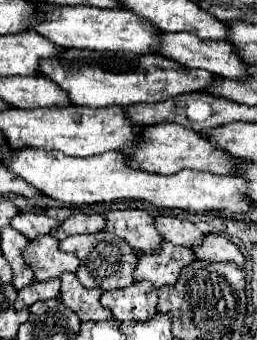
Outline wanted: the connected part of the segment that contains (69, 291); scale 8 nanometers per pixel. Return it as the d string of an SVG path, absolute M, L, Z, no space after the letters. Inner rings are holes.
M62 273L62 303L72 309L80 321L106 321L112 319L112 311L100 305L102 289L86 289L80 285L74 273Z

